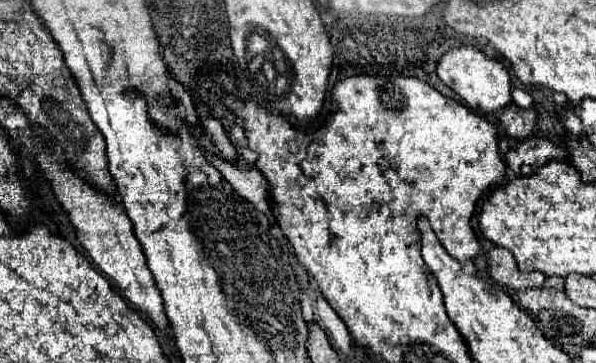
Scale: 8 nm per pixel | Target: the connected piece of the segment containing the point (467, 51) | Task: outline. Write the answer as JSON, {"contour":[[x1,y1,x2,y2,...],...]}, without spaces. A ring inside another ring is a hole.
{"contour":[[458,46,448,50,438,60,436,74,448,88,452,88,468,104,468,108,476,112,492,114,510,102,510,74,504,68,504,64,494,58,488,58,484,52,472,46]]}

